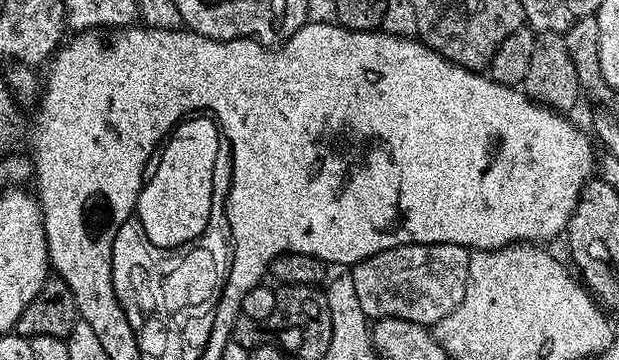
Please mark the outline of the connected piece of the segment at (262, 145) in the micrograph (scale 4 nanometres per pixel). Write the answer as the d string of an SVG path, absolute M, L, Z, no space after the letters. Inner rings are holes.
M309 20L289 41L283 42L279 47L265 47L259 41L254 41L250 37L239 37L233 41L215 41L209 37L193 33L187 27L178 29L149 29L147 27L136 29L137 27L125 27L122 29L109 29L106 35L100 31L80 31L73 36L76 38L72 42L69 40L67 44L56 50L50 61L52 70L48 73L48 82L43 82L42 96L38 101L40 110L36 113L36 126L32 129L32 161L36 164L37 190L35 189L35 192L38 194L40 209L44 213L48 259L55 276L63 279L70 287L70 291L74 291L76 312L79 320L86 323L98 323L102 317L110 319L110 313L106 311L106 307L110 307L112 311L120 311L119 306L114 305L116 299L112 299L115 285L114 278L111 277L111 261L109 261L109 257L111 257L113 234L117 234L118 227L121 226L121 222L124 222L124 217L128 217L128 209L132 209L132 205L136 205L136 213L132 213L132 217L156 217L156 229L160 229L160 223L184 225L184 229L182 229L184 235L188 233L192 237L196 237L196 233L200 233L200 229L204 229L204 253L216 253L216 285L220 285L220 289L222 289L222 285L224 285L224 289L228 289L228 295L234 299L234 305L238 308L242 307L242 299L246 299L246 295L250 290L265 280L275 257L280 257L284 253L314 255L325 263L333 261L336 265L344 265L340 267L351 267L357 265L360 261L364 261L370 255L378 255L378 251L386 251L394 247L402 247L403 245L454 243L469 251L477 249L505 249L506 246L517 243L548 243L544 241L552 241L559 233L561 236L567 230L572 212L575 211L576 204L580 202L580 193L584 190L585 185L593 180L594 170L598 165L598 153L592 150L594 141L587 132L584 134L578 126L571 125L567 121L568 117L563 112L551 109L547 105L539 103L539 101L532 100L521 92L519 88L493 81L491 76L485 75L483 72L463 69L461 65L451 65L446 58L438 55L429 45L425 45L419 39L396 37L383 31L346 29L339 23L329 21ZM152 149L156 149L156 173L144 173L145 163L150 163L150 158L152 158Z

